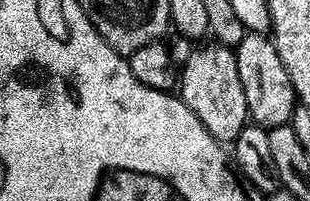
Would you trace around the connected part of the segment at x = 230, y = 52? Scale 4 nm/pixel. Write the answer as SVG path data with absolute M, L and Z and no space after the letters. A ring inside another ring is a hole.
M211 44L197 45L183 59L178 74L178 97L198 116L198 120L221 144L235 143L236 137L249 125L246 92L242 92L242 79L238 76L236 52L233 47Z

